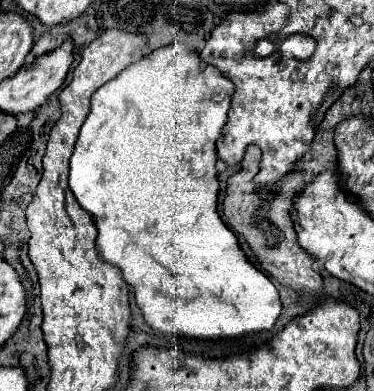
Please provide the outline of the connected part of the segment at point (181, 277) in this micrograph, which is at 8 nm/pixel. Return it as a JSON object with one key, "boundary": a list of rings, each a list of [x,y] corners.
{"boundary":[[[172,42],[164,48],[158,48],[150,52],[148,56],[140,58],[138,62],[130,64],[126,70],[122,70],[116,78],[100,86],[92,94],[92,106],[86,122],[80,128],[80,136],[74,146],[74,154],[70,158],[70,190],[74,192],[80,206],[94,216],[98,238],[96,246],[100,250],[100,256],[110,262],[112,266],[122,270],[124,282],[132,286],[136,304],[144,314],[144,320],[148,326],[160,332],[180,332],[192,338],[222,338],[222,336],[240,336],[248,332],[260,332],[270,330],[274,322],[280,316],[282,304],[278,298],[276,286],[270,282],[266,274],[262,274],[256,266],[252,266],[242,252],[236,234],[222,222],[216,202],[218,202],[218,178],[216,178],[216,140],[222,134],[222,126],[226,124],[228,110],[230,110],[230,96],[234,94],[234,84],[228,80],[226,74],[222,74],[218,68],[212,68],[210,64],[202,62],[198,52],[182,42]]]}

